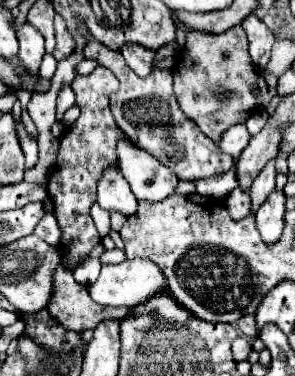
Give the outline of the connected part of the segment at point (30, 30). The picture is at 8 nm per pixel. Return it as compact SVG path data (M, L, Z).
M25 22L17 30L17 40L19 40L19 62L21 62L21 66L31 74L37 72L41 58L45 54L45 44L43 44L41 32Z

